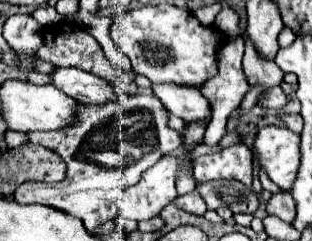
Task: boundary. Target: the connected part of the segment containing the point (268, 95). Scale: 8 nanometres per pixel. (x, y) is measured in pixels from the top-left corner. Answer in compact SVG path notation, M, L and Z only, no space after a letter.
M280 86L267 90L259 99L258 105L265 109L281 109L285 106L287 97Z

